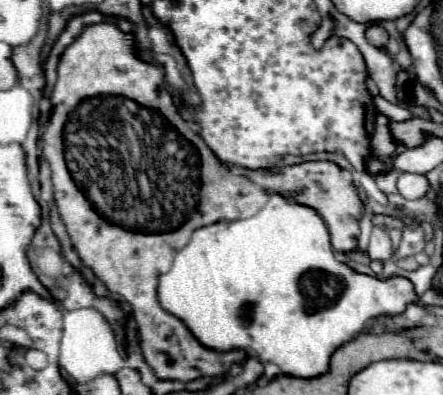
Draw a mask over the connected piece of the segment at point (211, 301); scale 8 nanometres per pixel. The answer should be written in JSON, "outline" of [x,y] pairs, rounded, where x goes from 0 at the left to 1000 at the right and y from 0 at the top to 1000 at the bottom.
{"outline":[[[609,494],[587,539],[564,554],[497,559],[442,580],[429,615],[397,641],[388,681],[361,701],[357,757],[379,792],[415,813],[460,878],[573,889],[587,919],[623,919],[641,949],[677,959],[731,949],[745,934],[749,894],[817,843],[831,808],[898,797],[921,767],[944,762],[930,716],[912,701],[853,706],[781,676],[749,635],[736,570],[709,529],[637,509],[628,494]]]}

